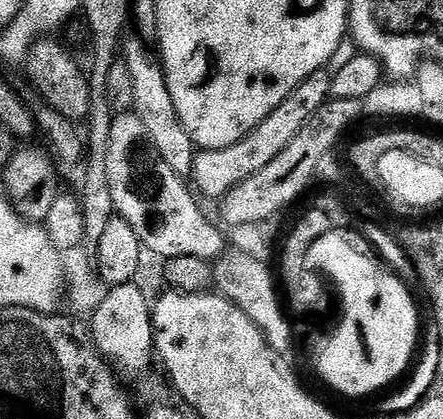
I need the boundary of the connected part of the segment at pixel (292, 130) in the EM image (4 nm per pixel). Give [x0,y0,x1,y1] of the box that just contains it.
[192,71,331,199]

